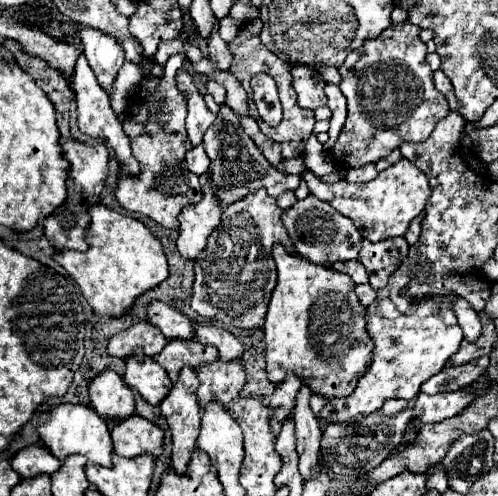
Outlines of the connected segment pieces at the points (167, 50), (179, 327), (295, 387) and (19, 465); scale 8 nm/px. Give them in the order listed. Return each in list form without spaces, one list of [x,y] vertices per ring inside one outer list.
[[[176,38],[176,40],[168,40],[168,42],[164,42],[164,44],[160,44],[160,48],[156,50],[156,56],[154,56],[154,60],[158,62],[158,64],[166,64],[166,60],[172,56],[172,54],[176,54],[176,52],[184,52],[184,48],[176,48],[176,46],[180,46],[180,38]]]
[[[152,302],[148,306],[148,322],[160,328],[160,332],[170,340],[192,340],[196,336],[190,318],[164,302]]]
[[[288,376],[282,384],[276,386],[276,392],[270,400],[270,408],[274,410],[270,426],[272,426],[272,434],[278,436],[280,434],[280,424],[284,422],[284,416],[292,416],[294,414],[294,406],[296,406],[296,394],[302,386],[302,380],[296,376]]]
[[[30,446],[20,450],[14,458],[12,458],[12,468],[20,474],[20,478],[32,478],[38,474],[52,474],[56,472],[56,468],[60,468],[60,460],[56,456],[52,456],[46,448],[42,446]]]

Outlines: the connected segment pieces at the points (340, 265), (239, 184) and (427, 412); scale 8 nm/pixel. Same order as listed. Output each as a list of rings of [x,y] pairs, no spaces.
[[[358,260],[336,262],[336,264],[330,264],[330,268],[336,270],[336,272],[344,272],[344,274],[348,274],[356,284],[364,284],[364,282],[368,282],[366,270],[364,270],[364,266],[362,266]]]
[[[220,106],[220,114],[216,116],[214,124],[206,130],[204,148],[208,158],[212,160],[206,176],[216,186],[216,198],[220,200],[222,208],[234,204],[236,200],[242,200],[244,196],[260,188],[266,188],[266,192],[276,198],[284,190],[296,190],[300,184],[300,176],[290,176],[290,174],[284,176],[264,160],[256,144],[240,128],[240,118],[228,106]]]
[[[468,388],[456,390],[456,392],[448,392],[448,394],[424,394],[420,392],[414,400],[414,420],[420,422],[440,422],[446,418],[456,416],[464,406],[468,406],[468,402],[472,400],[472,392],[468,392]]]

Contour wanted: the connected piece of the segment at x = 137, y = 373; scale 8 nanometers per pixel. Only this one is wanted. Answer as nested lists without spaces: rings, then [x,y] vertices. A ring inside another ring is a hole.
[[[136,356],[132,360],[130,358],[126,360],[124,380],[132,388],[136,388],[140,396],[152,406],[158,406],[160,400],[164,400],[164,396],[168,396],[172,388],[172,382],[164,372],[164,368],[146,356]]]

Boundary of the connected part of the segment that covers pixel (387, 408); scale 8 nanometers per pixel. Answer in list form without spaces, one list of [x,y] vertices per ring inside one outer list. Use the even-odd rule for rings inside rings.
[[[386,400],[384,406],[382,406],[382,412],[386,416],[394,416],[394,414],[398,414],[404,408],[408,408],[408,400]]]

